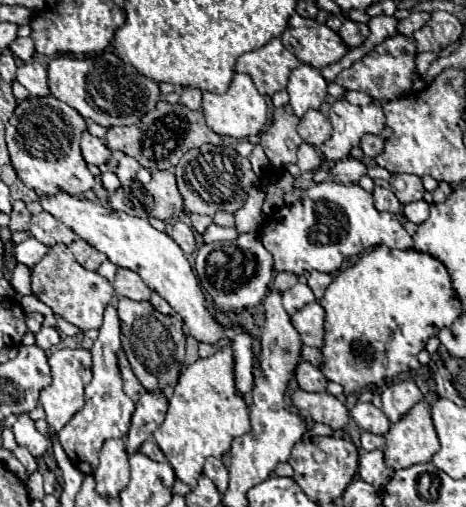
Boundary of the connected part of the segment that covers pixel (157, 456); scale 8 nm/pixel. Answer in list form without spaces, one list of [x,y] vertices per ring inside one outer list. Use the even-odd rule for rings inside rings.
[[[148,439],[146,443],[142,443],[140,453],[148,455],[148,457],[150,457],[150,459],[154,459],[154,461],[164,461],[164,459],[166,459],[166,457],[164,457],[164,453],[160,451],[160,447],[158,447],[152,439]]]

